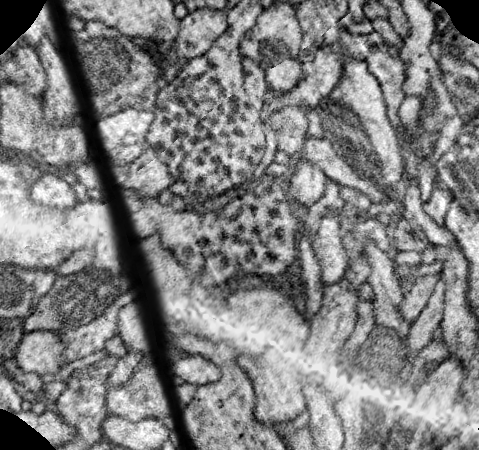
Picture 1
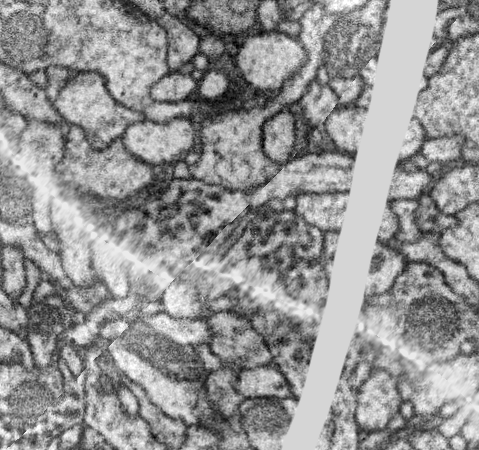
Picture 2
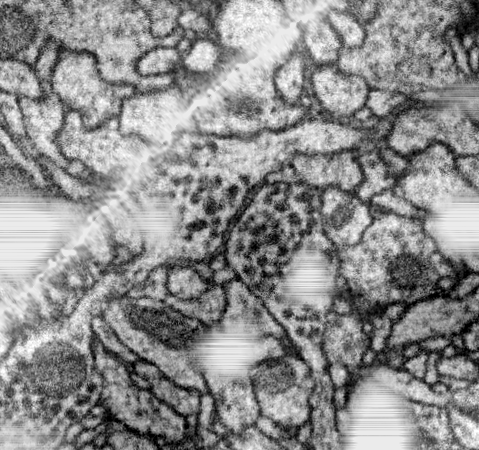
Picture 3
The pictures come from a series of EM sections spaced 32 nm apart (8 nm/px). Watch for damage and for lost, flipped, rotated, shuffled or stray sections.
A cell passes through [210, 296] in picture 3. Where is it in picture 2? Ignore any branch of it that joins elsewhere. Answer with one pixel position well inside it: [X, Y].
[185, 332]

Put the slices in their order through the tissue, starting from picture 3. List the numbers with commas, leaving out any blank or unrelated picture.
3, 2, 1

